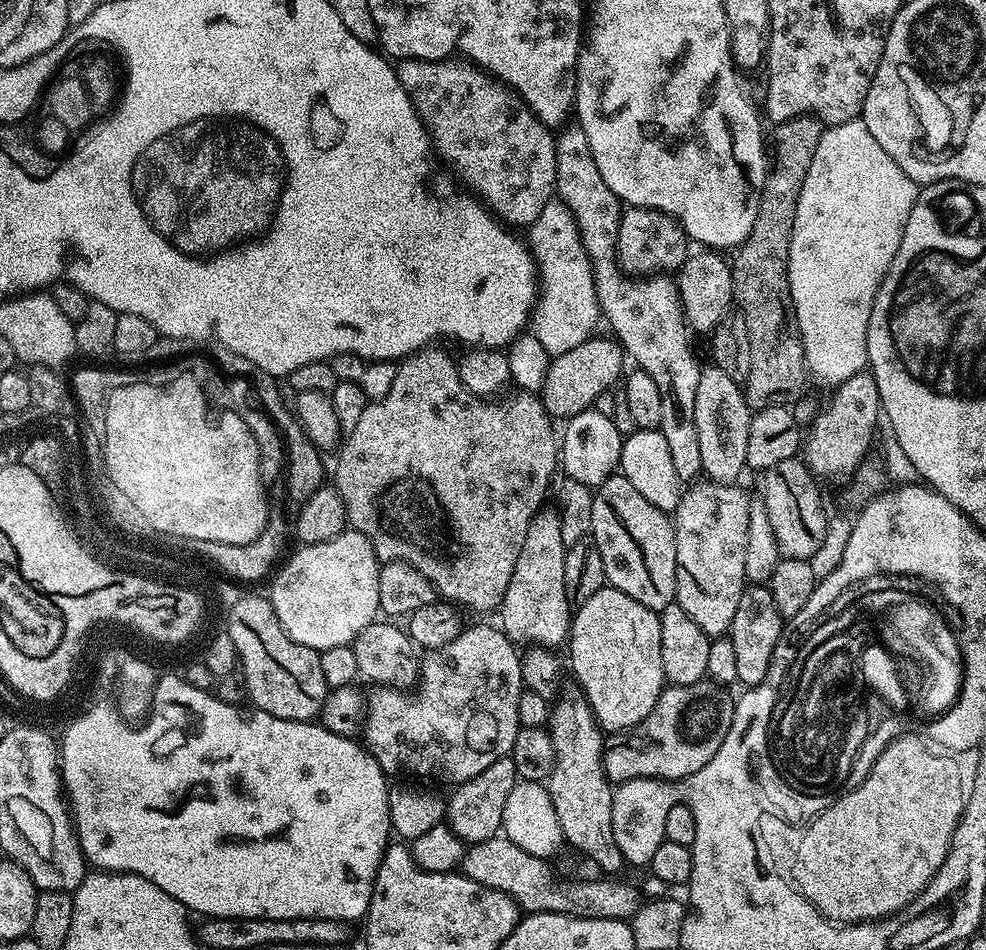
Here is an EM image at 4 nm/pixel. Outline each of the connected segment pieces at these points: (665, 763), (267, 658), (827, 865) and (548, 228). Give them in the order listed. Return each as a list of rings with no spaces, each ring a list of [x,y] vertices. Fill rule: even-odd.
[[[661,692],[658,698],[658,712],[650,710],[641,724],[635,724],[623,734],[611,737],[604,749],[604,774],[613,785],[619,785],[630,779],[660,779],[671,782],[683,782],[690,774],[702,770],[718,754],[718,746],[722,746],[724,736],[712,736],[712,742],[704,742],[704,746],[682,746],[678,734],[664,734],[664,714],[674,714],[672,698]],[[674,754],[678,754],[678,764],[674,766]]]
[[[256,594],[254,599],[240,604],[236,608],[235,616],[232,617],[232,635],[234,646],[239,656],[239,667],[244,673],[244,681],[248,687],[248,700],[259,711],[270,714],[274,718],[283,720],[303,720],[312,722],[320,715],[320,707],[324,704],[324,698],[330,689],[326,678],[322,678],[322,662],[319,660],[310,670],[302,670],[302,662],[286,662],[282,664],[276,660],[276,627],[280,620],[273,620],[272,612],[269,612],[269,601],[263,595]]]
[[[905,734],[879,750],[868,777],[857,788],[849,787],[844,792],[847,799],[820,817],[805,837],[800,861],[796,864],[797,880],[807,893],[805,898],[825,920],[843,926],[882,920],[885,916],[901,912],[913,898],[922,894],[930,878],[934,878],[948,857],[959,822],[956,812],[960,812],[960,776],[956,776],[956,768],[952,768],[948,760],[940,760],[940,756],[924,752],[924,746],[919,744],[916,734]]]
[[[552,198],[546,206],[542,206],[542,214],[538,214],[538,218],[530,226],[531,232],[526,240],[532,250],[532,259],[536,261],[538,299],[530,317],[530,331],[538,338],[538,342],[542,342],[542,347],[549,356],[561,356],[566,354],[566,350],[574,350],[574,346],[589,339],[597,331],[596,323],[601,323],[602,313],[596,293],[596,275],[592,272],[592,260],[582,246],[576,220],[568,207],[558,198]]]

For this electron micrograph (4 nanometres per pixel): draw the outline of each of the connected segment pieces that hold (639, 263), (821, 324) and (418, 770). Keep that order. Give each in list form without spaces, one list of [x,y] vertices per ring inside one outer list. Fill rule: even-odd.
[[[625,207],[620,214],[616,259],[620,269],[633,278],[672,274],[683,268],[690,255],[690,241],[684,228],[673,216],[653,208]]]
[[[857,118],[850,122],[825,127],[823,134],[820,135],[818,150],[814,150],[814,162],[810,162],[810,170],[806,170],[806,182],[802,186],[802,194],[798,198],[798,214],[794,218],[794,230],[788,255],[788,285],[792,295],[792,309],[796,312],[796,324],[800,327],[800,337],[804,343],[806,368],[811,375],[813,372],[824,384],[842,385],[848,378],[854,378],[854,374],[868,368],[866,334],[870,322],[870,310],[880,289],[880,284],[884,281],[884,275],[888,273],[894,262],[894,254],[898,254],[904,227],[910,218],[910,210],[916,205],[917,195],[916,183],[900,169],[898,162],[894,162],[894,158],[890,158],[890,154],[886,154],[886,150],[882,150],[882,146],[878,146],[878,142],[874,142],[874,134],[870,134],[870,130],[866,130],[863,119]]]
[[[476,624],[465,627],[464,631],[458,634],[458,638],[454,638],[446,646],[431,649],[427,653],[425,660],[421,659],[418,664],[418,683],[414,690],[416,693],[411,696],[410,691],[401,690],[396,686],[380,686],[375,689],[377,691],[373,696],[369,695],[366,700],[366,715],[362,720],[362,732],[364,728],[363,747],[368,749],[378,762],[378,766],[385,774],[392,772],[401,772],[404,776],[429,776],[432,780],[445,780],[448,784],[459,786],[467,782],[470,778],[474,778],[478,774],[482,774],[482,770],[486,770],[486,766],[490,766],[494,762],[498,762],[498,758],[509,755],[514,746],[514,738],[520,729],[518,722],[518,698],[520,693],[525,691],[524,679],[520,670],[521,653],[518,651],[517,645],[509,640],[508,635],[499,627],[491,628],[488,624]]]

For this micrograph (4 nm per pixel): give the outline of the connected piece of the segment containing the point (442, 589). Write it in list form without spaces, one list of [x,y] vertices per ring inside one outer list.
[[[425,346],[418,352],[412,353],[411,356],[404,357],[395,365],[396,373],[392,376],[392,381],[388,384],[388,393],[381,398],[377,404],[374,402],[368,402],[365,408],[362,410],[362,416],[358,420],[358,424],[354,427],[354,430],[346,436],[344,441],[344,449],[340,452],[340,457],[336,460],[336,481],[334,481],[334,487],[339,492],[342,502],[344,503],[344,509],[348,515],[348,524],[351,525],[355,531],[358,531],[369,540],[372,536],[376,536],[376,540],[388,540],[388,536],[400,536],[400,540],[404,540],[404,556],[412,556],[412,548],[420,548],[420,556],[416,556],[416,560],[424,560],[424,564],[420,564],[417,571],[421,572],[426,579],[428,579],[435,591],[439,593],[445,601],[451,602],[456,606],[465,606],[469,604],[476,612],[488,612],[491,610],[499,609],[502,598],[506,594],[506,586],[510,586],[510,574],[514,574],[514,564],[518,562],[518,554],[522,550],[522,544],[526,538],[526,532],[532,521],[537,514],[540,513],[541,508],[545,507],[547,496],[550,496],[550,488],[548,492],[548,483],[552,480],[552,475],[555,474],[556,468],[558,472],[558,436],[552,433],[552,424],[554,425],[553,417],[549,416],[548,412],[544,409],[543,404],[539,399],[531,392],[517,391],[516,397],[513,400],[508,400],[505,404],[496,404],[500,402],[489,402],[487,399],[475,396],[468,387],[462,382],[462,378],[456,373],[457,361],[451,360],[442,349],[436,348],[440,346]]]

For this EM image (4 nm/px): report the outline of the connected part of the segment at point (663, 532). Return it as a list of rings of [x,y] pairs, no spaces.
[[[623,474],[609,476],[605,484],[593,491],[592,500],[590,540],[600,556],[603,579],[611,587],[622,590],[622,594],[634,598],[634,602],[642,602],[642,606],[659,614],[676,599],[676,529],[669,513],[648,502]]]

